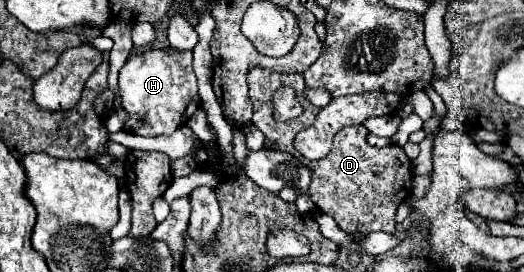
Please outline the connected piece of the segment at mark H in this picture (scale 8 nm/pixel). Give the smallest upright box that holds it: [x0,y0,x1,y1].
[118,49,200,137]

